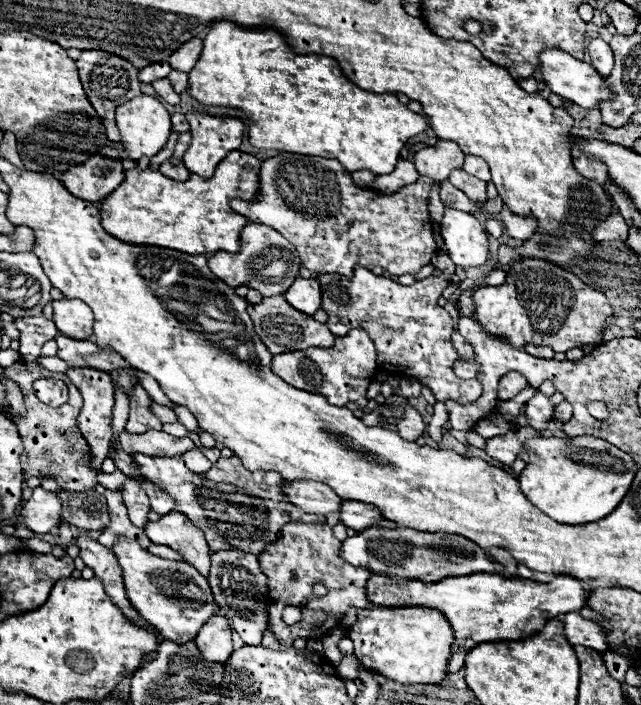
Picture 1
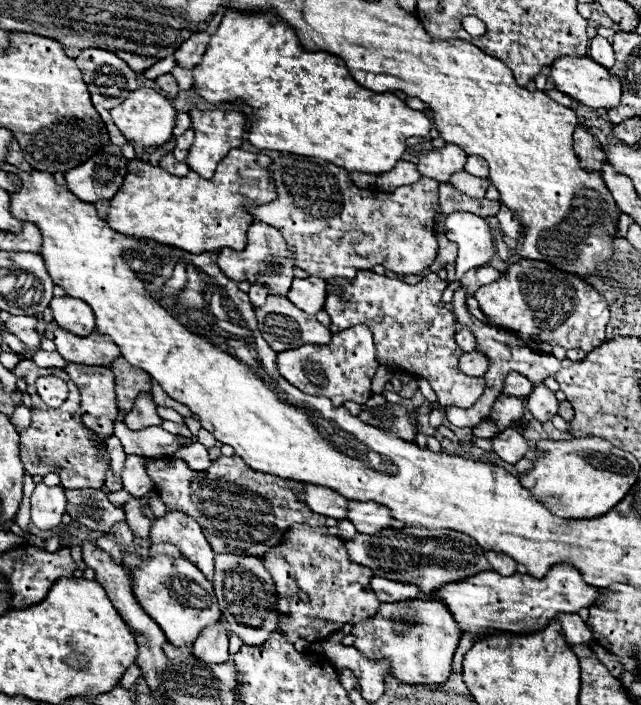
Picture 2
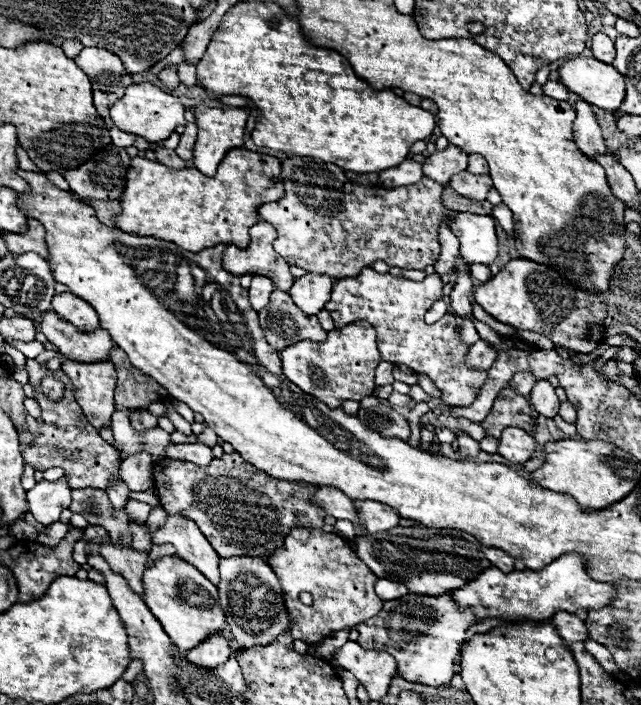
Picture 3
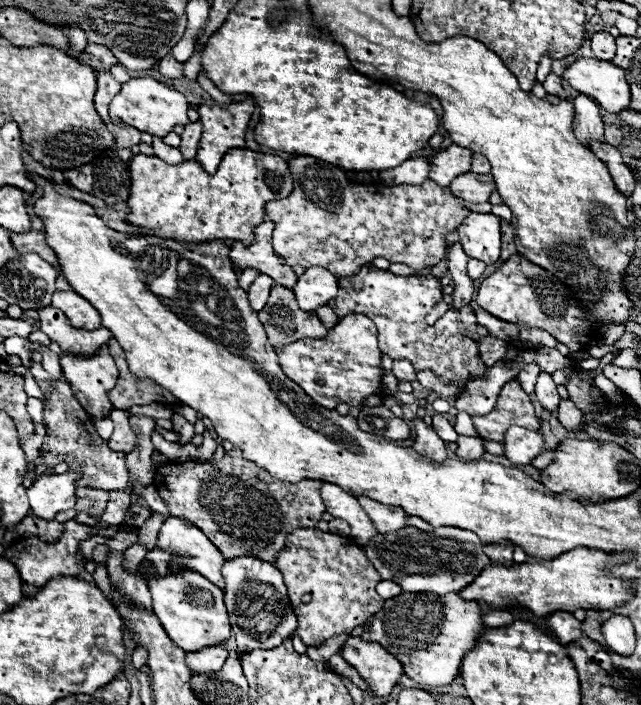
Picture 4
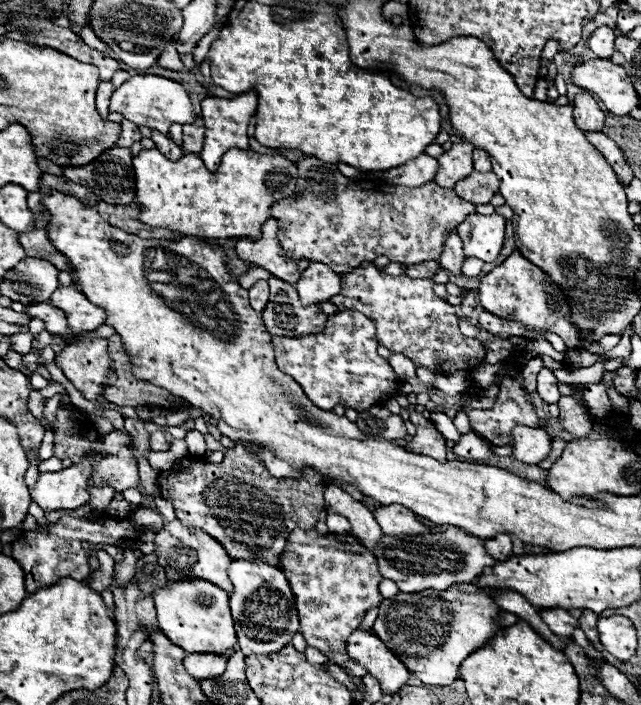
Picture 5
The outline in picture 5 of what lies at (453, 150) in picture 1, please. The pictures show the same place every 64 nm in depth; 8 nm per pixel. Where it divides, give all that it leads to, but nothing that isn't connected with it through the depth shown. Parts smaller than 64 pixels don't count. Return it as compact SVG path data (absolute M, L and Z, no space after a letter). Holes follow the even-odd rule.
M468 142L452 144L452 148L438 158L438 170L434 174L434 182L442 188L452 188L460 178L468 176L474 170L472 150L474 146Z

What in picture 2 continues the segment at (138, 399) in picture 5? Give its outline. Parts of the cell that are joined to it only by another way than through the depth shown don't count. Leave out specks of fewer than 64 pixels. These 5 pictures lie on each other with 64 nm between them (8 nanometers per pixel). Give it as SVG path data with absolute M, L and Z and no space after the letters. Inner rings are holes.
M124 358L114 360L112 372L116 376L116 396L120 410L128 412L140 392L150 394L150 376L144 370L130 366Z

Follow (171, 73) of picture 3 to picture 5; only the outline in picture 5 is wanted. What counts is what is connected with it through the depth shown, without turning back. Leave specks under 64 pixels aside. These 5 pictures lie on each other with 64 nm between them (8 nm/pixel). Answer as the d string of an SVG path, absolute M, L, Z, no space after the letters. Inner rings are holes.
M170 42L166 46L166 50L162 52L162 56L158 58L158 66L164 68L164 70L172 70L172 72L182 72L184 70L184 64L182 64L176 48L174 48L174 42Z

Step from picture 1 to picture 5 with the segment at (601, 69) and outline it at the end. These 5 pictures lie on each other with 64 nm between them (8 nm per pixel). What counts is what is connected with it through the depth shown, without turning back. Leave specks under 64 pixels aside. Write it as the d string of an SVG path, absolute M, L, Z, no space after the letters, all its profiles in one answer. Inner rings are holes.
M600 26L594 30L594 34L590 36L590 50L598 56L598 58L610 58L614 52L614 30L608 26Z

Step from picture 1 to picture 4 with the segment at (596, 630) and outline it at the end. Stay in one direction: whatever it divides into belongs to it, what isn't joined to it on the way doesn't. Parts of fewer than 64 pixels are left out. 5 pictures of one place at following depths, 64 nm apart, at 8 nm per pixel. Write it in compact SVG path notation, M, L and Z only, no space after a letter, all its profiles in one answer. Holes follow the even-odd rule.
M558 612L558 614L552 614L548 620L548 626L554 630L554 634L558 636L560 644L570 644L570 642L576 642L580 636L582 636L582 622L576 620L570 612Z

